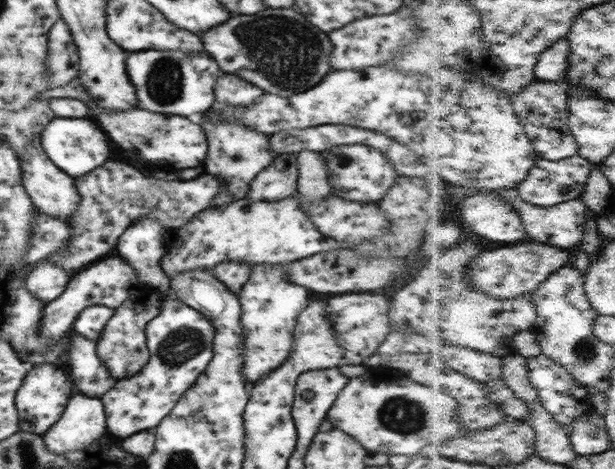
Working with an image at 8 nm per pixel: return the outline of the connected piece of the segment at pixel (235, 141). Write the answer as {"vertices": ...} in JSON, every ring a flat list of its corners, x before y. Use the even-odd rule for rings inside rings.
{"vertices":[[207,109,200,114,199,125,205,130,207,142,209,142,207,160,204,160,204,173,218,176,222,182,225,182,225,192,221,192,221,196,217,196,208,208,229,205,234,201,246,198,250,191,251,181,277,156,275,151,272,151,269,136,265,136,261,132,257,133,251,128,245,128,237,122,229,122,225,118,219,118,215,114,215,110]]}

